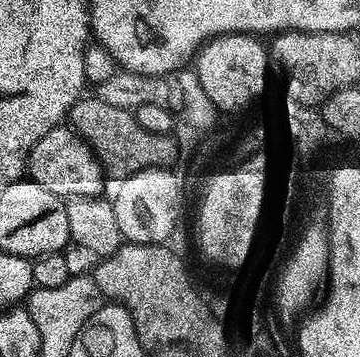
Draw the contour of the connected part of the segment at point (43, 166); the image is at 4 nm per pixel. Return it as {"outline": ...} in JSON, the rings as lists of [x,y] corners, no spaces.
{"outline":[[[66,125],[54,126],[49,132],[33,144],[30,154],[27,155],[26,173],[30,181],[49,188],[59,198],[94,198],[102,195],[105,190],[105,175],[99,161],[91,153],[87,144]]]}

